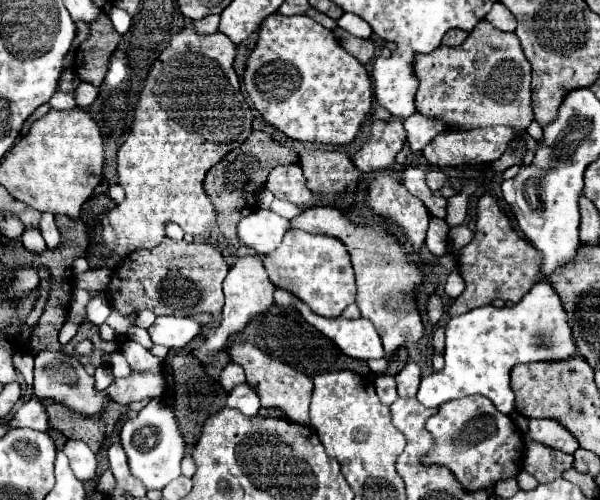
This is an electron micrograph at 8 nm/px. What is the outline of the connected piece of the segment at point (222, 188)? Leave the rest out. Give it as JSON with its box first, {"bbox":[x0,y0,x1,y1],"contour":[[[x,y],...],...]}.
{"bbox":[204,130,296,258],"contour":[[[254,130],[240,148],[232,150],[226,158],[222,158],[216,166],[210,168],[210,172],[206,174],[206,180],[204,180],[204,190],[210,196],[210,200],[214,202],[216,224],[220,228],[220,234],[226,238],[226,242],[214,244],[222,252],[224,258],[232,256],[240,246],[244,246],[236,232],[238,222],[242,220],[242,216],[248,216],[250,212],[254,212],[258,208],[256,192],[266,184],[270,170],[276,166],[294,164],[294,162],[296,162],[296,154],[290,148],[282,146],[280,142],[274,142],[266,132]]]}

